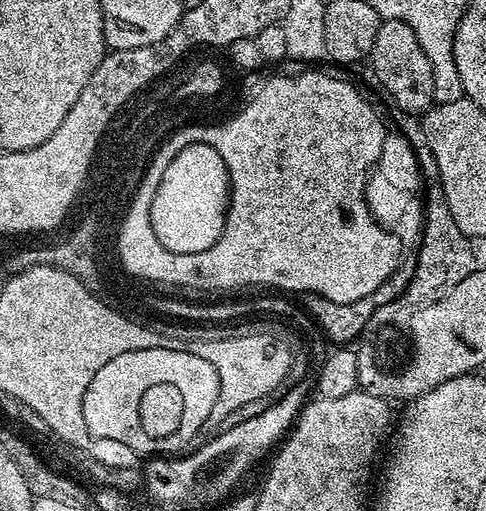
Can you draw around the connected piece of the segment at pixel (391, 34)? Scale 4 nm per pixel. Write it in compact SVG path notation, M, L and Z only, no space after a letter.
M383 20L380 31L376 31L376 43L372 43L368 65L374 68L375 79L382 84L383 91L394 100L398 111L422 115L435 104L432 63L428 63L428 55L424 55L424 47L420 47L416 40L416 31L412 31L408 23Z

